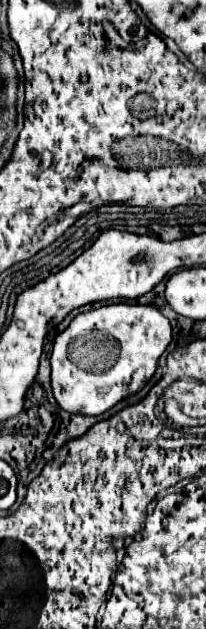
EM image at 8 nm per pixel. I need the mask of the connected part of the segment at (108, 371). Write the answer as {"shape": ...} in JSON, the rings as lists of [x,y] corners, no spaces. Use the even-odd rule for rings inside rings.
{"shape":[[[119,302],[76,315],[54,339],[50,355],[52,391],[58,405],[68,413],[106,413],[152,379],[158,359],[170,341],[170,321],[154,306]],[[138,371],[144,371],[144,379],[140,379],[142,383],[132,383]]]}

